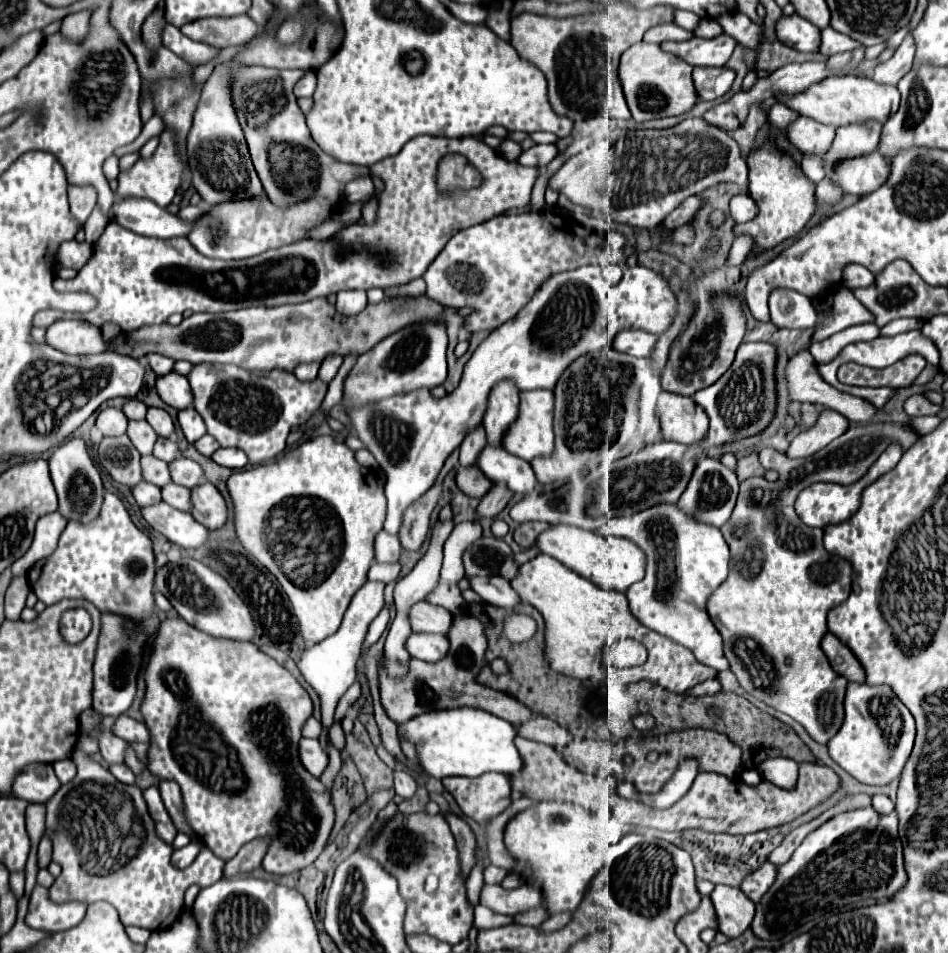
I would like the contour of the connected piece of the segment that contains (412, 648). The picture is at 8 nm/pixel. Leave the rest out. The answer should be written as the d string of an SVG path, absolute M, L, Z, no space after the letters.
M410 634L406 640L406 650L412 658L424 660L424 662L438 662L448 652L448 640L446 636L438 634Z

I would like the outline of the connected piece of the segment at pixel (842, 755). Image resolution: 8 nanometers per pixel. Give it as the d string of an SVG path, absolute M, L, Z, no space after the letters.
M848 682L846 688L846 718L840 732L828 742L828 752L832 760L844 768L856 780L868 780L868 784L888 784L900 776L916 736L916 724L910 710L900 702L900 698L890 690L890 686L868 686L858 682Z

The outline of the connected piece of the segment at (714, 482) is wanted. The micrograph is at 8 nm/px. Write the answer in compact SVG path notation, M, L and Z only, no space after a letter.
M704 458L702 462L698 462L698 466L694 468L694 474L688 482L688 488L684 490L682 498L678 500L678 508L682 508L686 514L690 514L692 518L712 524L712 526L722 526L736 504L736 496L738 496L738 478L736 474L726 468L722 462L714 460L714 458Z

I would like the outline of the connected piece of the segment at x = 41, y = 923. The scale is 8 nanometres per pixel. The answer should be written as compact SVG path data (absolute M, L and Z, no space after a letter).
M34 886L32 902L26 914L26 924L36 930L44 932L62 932L76 926L86 914L86 904L82 902L68 902L68 904L54 904L48 898L48 890L42 886Z

